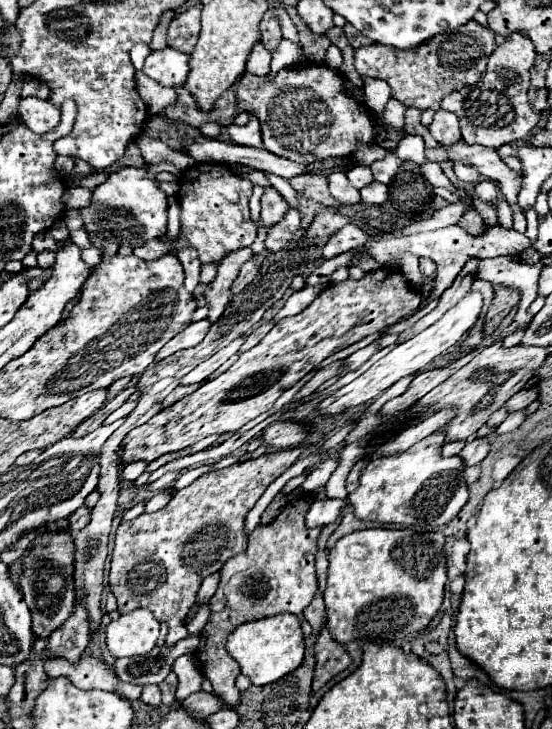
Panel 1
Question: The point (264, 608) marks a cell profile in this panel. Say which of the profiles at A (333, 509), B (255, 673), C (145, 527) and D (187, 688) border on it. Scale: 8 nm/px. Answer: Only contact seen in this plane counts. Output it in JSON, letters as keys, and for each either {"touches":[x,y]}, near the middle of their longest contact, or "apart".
{"A":{"touches":[305,516]},"B":{"touches":[244,623]},"C":{"touches":[237,554]},"D":{"touches":[198,664]}}

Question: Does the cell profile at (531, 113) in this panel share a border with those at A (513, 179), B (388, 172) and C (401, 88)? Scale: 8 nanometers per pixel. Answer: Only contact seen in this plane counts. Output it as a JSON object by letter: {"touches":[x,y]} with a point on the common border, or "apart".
{"A":{"touches":[477,144]},"B":"apart","C":{"touches":[478,81]}}

